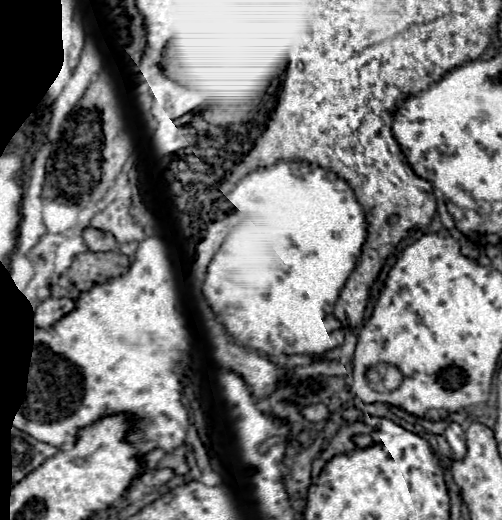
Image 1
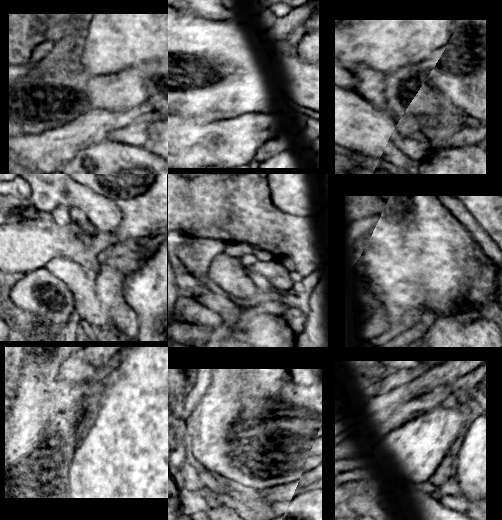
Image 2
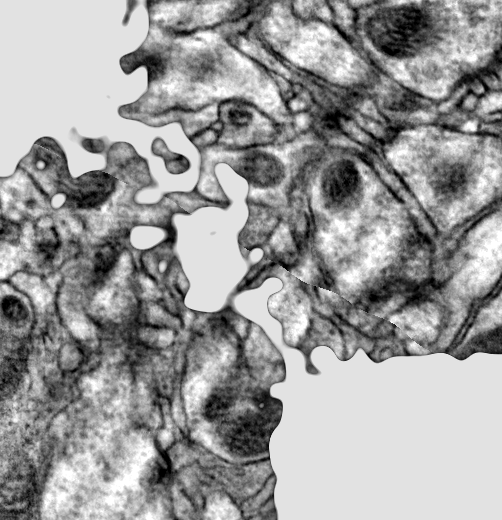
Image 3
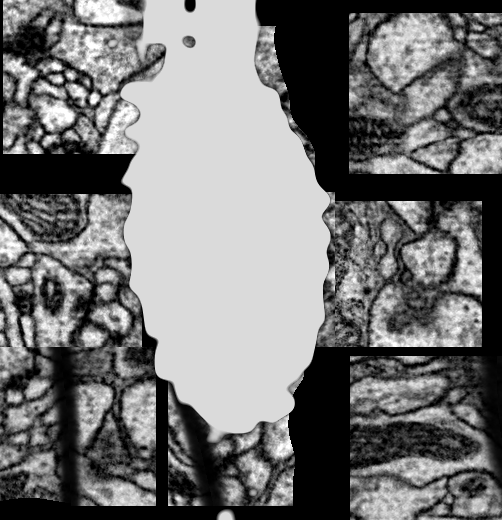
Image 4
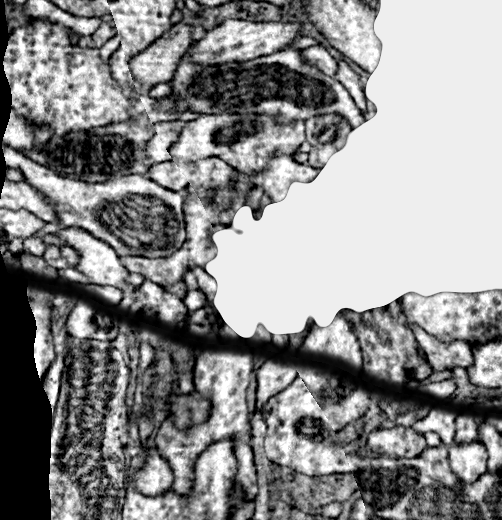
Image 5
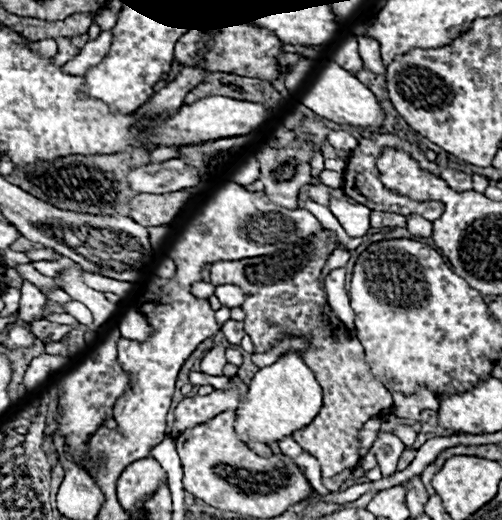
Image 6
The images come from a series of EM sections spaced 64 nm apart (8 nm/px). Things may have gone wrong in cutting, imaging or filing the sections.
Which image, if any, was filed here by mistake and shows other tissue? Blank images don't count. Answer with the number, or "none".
1

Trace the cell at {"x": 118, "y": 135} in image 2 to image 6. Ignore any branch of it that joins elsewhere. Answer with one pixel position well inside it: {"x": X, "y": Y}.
{"x": 150, "y": 209}

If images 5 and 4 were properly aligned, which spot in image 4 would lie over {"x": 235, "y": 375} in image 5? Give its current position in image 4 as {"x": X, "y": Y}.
{"x": 471, "y": 231}

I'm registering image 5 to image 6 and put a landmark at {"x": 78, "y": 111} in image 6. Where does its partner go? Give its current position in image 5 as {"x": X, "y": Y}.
{"x": 116, "y": 87}

